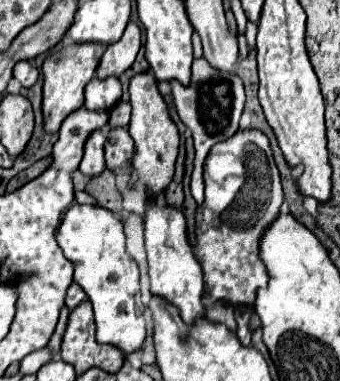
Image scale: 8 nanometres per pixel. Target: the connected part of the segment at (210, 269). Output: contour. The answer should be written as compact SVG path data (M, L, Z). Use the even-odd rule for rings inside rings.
M249 129L249 131L239 131L235 133L231 139L227 141L221 141L217 143L211 153L233 153L237 155L243 165L245 165L245 175L241 179L227 179L223 181L221 185L217 181L211 181L207 179L205 181L205 205L203 204L197 208L196 217L201 219L196 220L196 238L197 243L193 245L193 253L195 253L195 259L199 261L199 265L203 267L203 277L205 277L205 293L207 299L205 299L205 305L209 303L215 303L215 301L225 301L233 307L253 307L255 303L255 295L257 295L257 289L261 287L267 287L267 281L269 281L269 273L265 269L265 265L261 263L261 255L259 255L259 241L265 233L265 229L277 219L277 215L281 213L281 203L283 203L283 189L281 189L281 179L279 179L279 171L277 171L277 165L273 161L273 153L271 153L271 147L269 147L269 139L261 133L261 131L255 131L255 129ZM202 209L213 209L213 213L217 215L213 219L213 223L209 225L207 231L200 231L199 225L203 222Z

